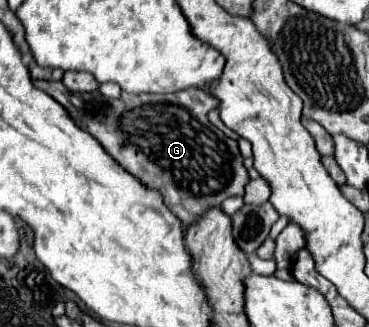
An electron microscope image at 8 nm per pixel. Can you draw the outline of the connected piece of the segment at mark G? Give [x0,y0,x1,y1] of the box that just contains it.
[35,81,249,227]

